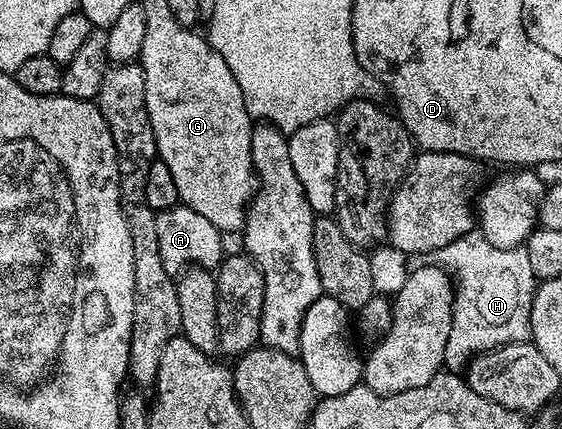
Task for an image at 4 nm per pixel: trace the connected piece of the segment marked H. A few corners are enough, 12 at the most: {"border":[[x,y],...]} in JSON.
{"border":[[469,236],[437,250],[454,275],[444,366],[531,335],[524,246]]}

